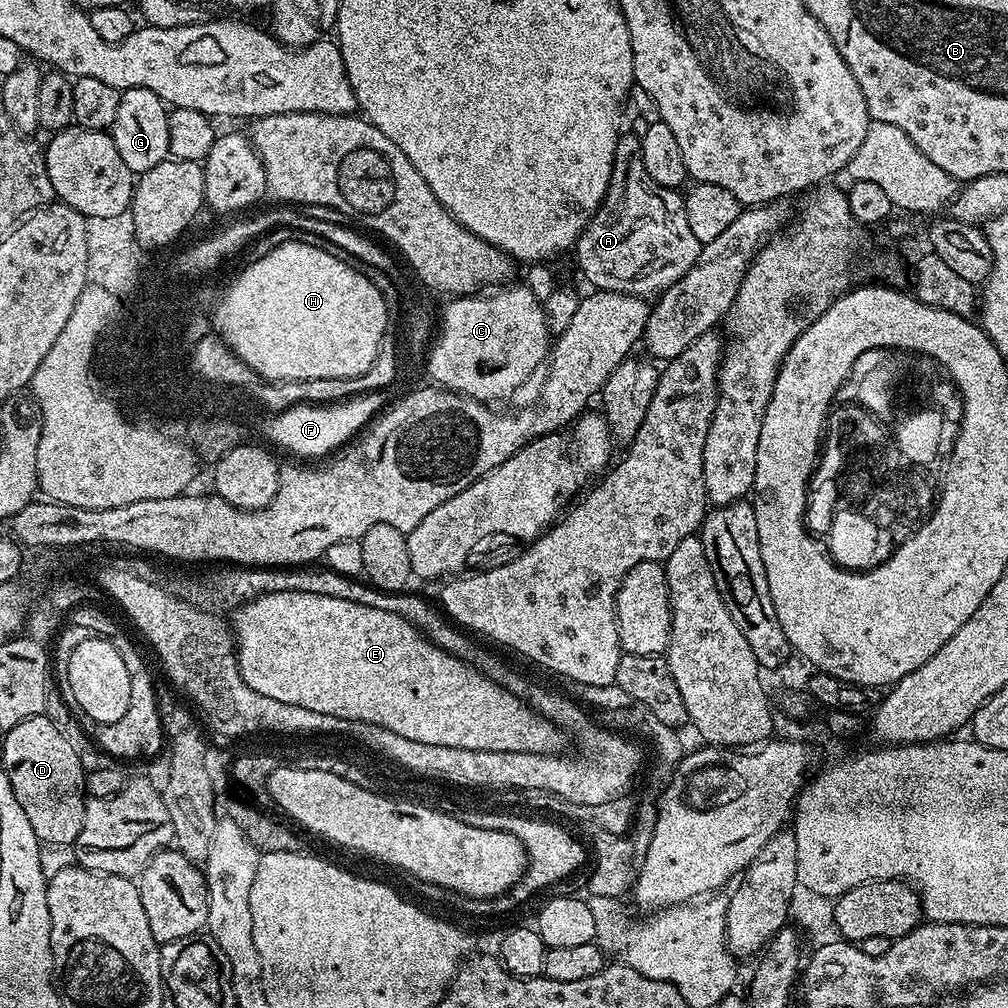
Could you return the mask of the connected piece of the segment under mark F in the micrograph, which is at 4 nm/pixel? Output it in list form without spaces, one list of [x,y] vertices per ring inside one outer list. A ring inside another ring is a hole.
[[[380,389],[377,392],[364,392],[361,395],[351,396],[350,399],[336,404],[299,404],[296,407],[286,409],[286,411],[267,415],[267,419],[260,426],[260,432],[268,441],[288,452],[298,455],[296,456],[298,458],[304,460],[324,458],[335,453],[338,449],[347,445],[354,437],[357,437],[361,433],[361,430],[367,427],[388,406],[389,402],[390,399],[387,391]]]

